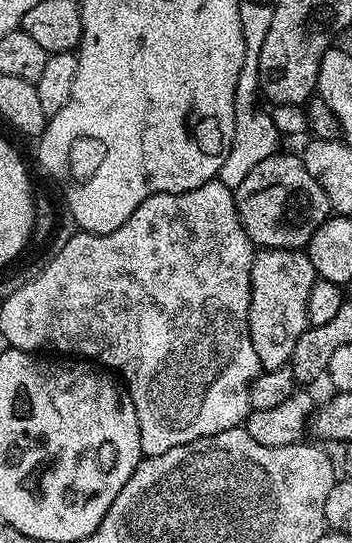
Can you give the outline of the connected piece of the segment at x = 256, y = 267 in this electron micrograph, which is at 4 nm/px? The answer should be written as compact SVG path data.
M263 249L251 260L251 300L249 301L249 337L257 349L263 371L286 367L291 362L293 345L309 324L307 302L317 276L306 250Z

